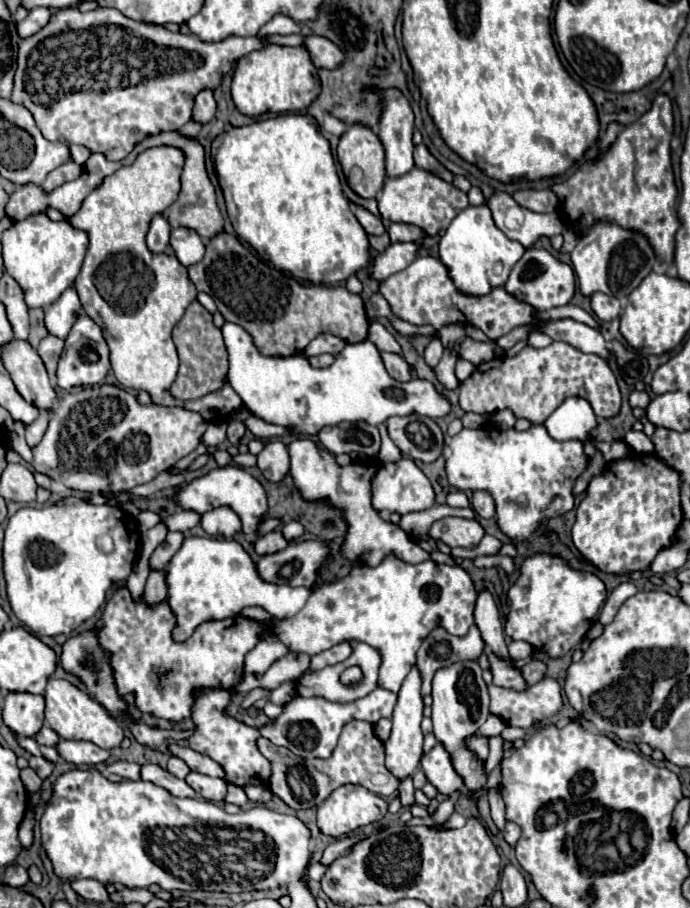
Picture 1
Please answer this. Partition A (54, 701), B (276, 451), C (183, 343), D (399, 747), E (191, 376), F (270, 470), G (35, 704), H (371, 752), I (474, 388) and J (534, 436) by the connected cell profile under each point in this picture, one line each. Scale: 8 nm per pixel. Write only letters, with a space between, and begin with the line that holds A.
A
B F
C E
D
G
H
I
J

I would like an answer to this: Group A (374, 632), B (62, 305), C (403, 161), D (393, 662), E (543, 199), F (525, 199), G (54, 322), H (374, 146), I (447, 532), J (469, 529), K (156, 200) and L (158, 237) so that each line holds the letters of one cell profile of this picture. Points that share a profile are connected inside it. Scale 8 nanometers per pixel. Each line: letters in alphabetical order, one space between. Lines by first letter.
A D
B G
C
E F
H
I J
K
L

